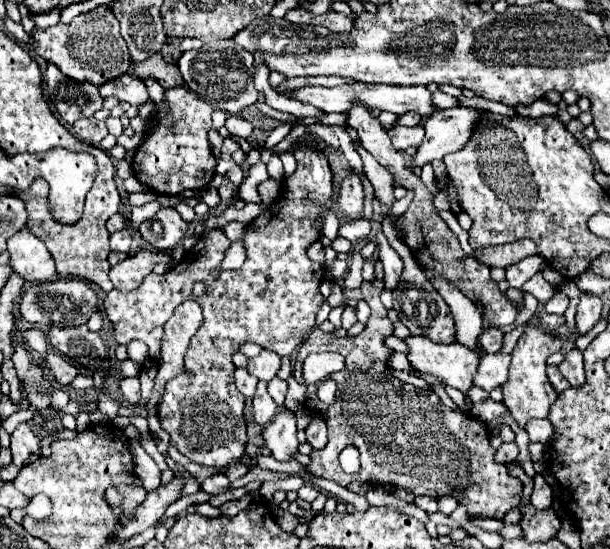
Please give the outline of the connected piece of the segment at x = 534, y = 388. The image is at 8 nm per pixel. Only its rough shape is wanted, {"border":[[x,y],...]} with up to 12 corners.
{"border":[[527,326],[511,354],[503,404],[525,428],[559,398],[547,358],[561,342]]}

